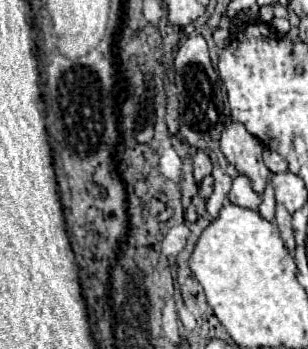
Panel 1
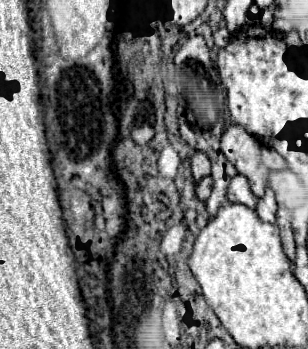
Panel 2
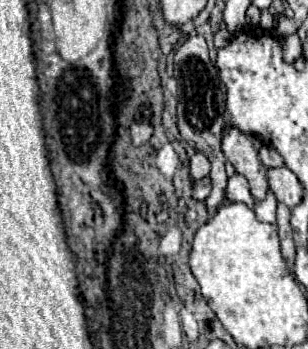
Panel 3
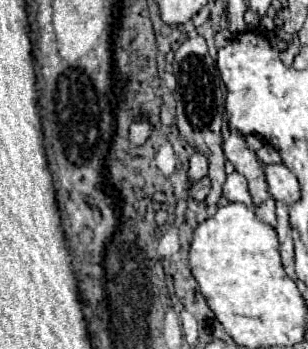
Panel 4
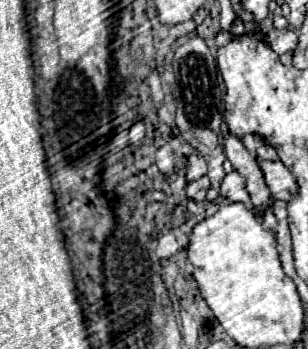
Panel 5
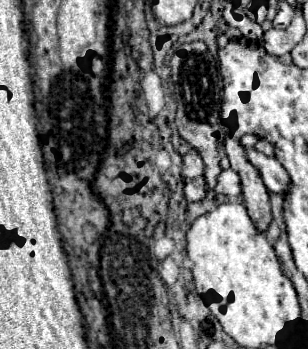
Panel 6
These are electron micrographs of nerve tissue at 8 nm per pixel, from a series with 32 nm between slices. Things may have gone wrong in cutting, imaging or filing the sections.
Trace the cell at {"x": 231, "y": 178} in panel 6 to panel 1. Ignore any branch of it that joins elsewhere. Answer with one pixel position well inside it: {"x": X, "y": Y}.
{"x": 242, "y": 194}

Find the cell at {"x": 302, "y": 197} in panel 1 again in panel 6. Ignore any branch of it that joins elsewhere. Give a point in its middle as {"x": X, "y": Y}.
{"x": 276, "y": 180}

